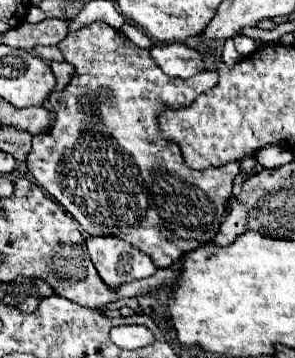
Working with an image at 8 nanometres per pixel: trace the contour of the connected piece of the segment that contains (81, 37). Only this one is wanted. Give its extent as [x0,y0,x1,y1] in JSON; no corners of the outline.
[28,23,240,267]

